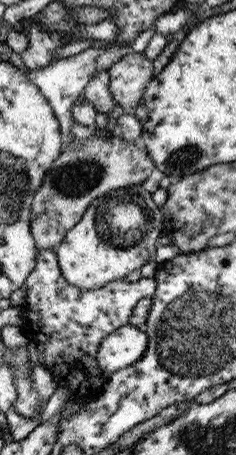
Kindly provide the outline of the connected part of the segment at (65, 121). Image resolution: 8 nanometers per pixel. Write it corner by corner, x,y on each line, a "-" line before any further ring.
122,39
110,41
106,46
91,46
79,54
69,56
63,59
53,61
44,68
38,70
27,70
24,74
34,83
39,91
48,99
50,106
59,120
63,144
69,144
72,134
72,107
84,92
87,82
99,71
109,70
113,64
116,64
126,53
130,52
131,43
125,43

